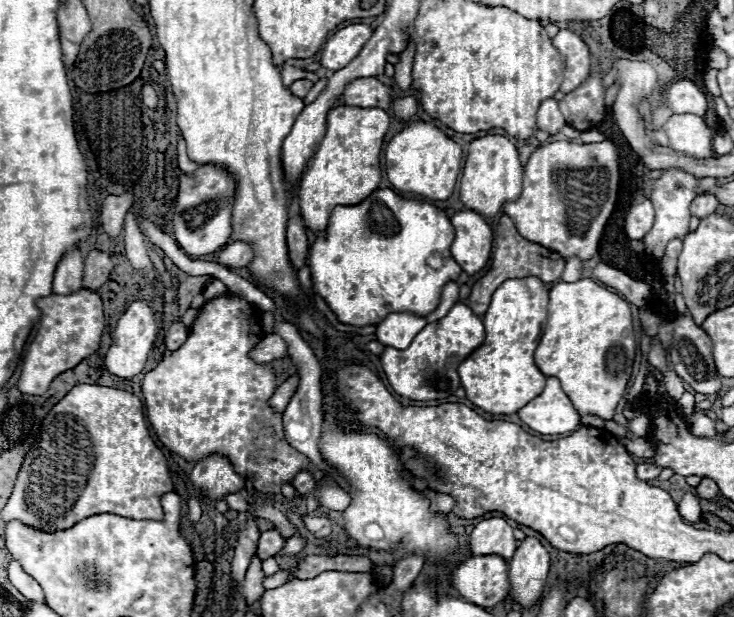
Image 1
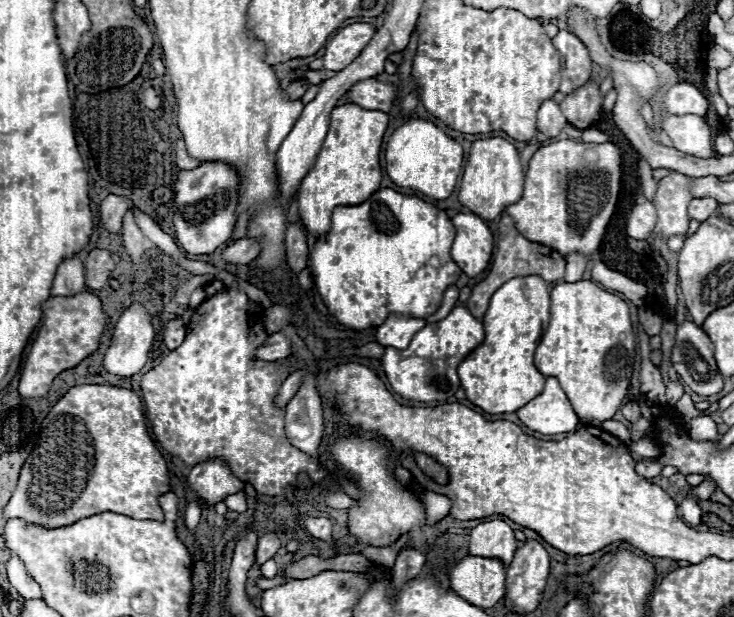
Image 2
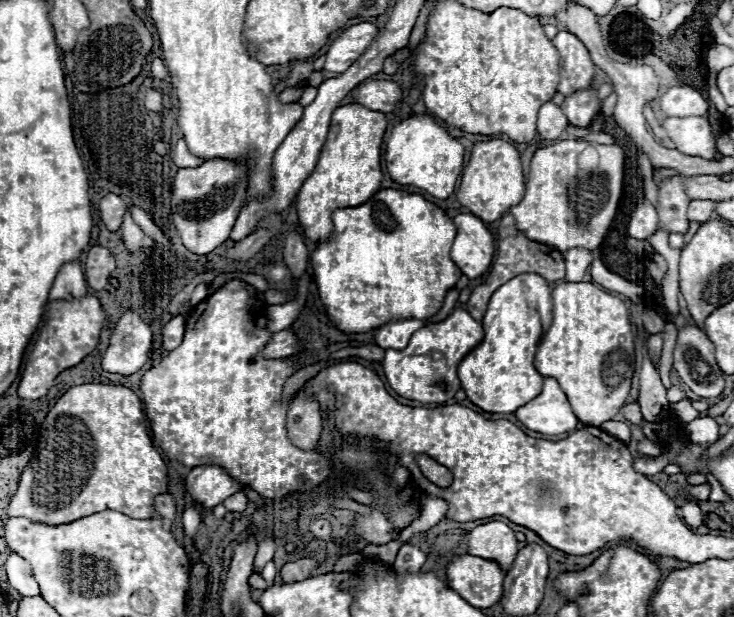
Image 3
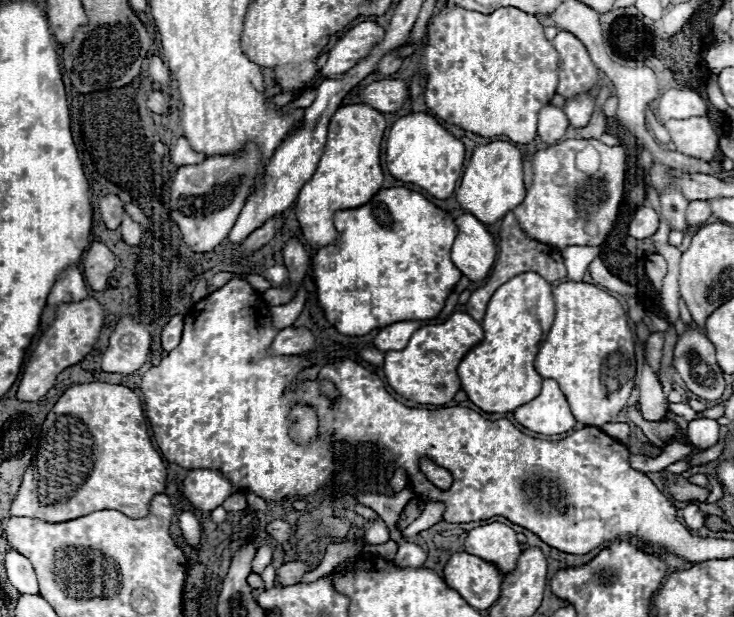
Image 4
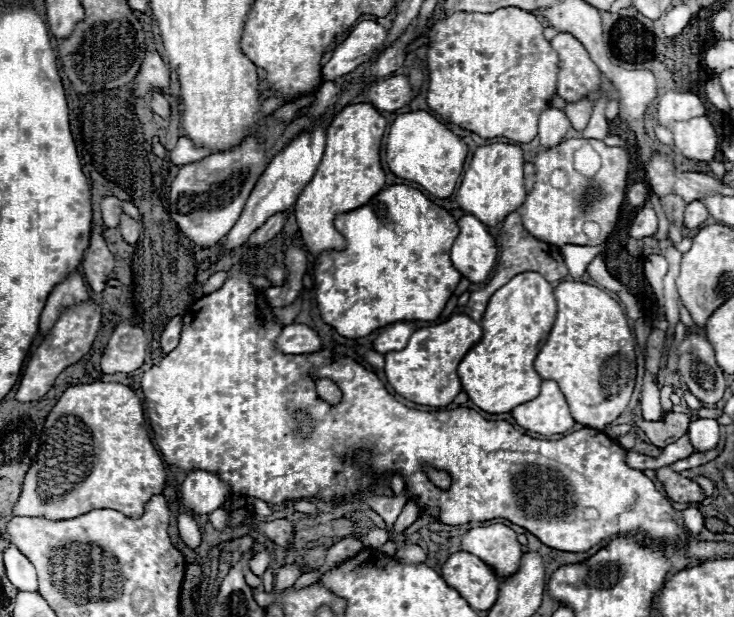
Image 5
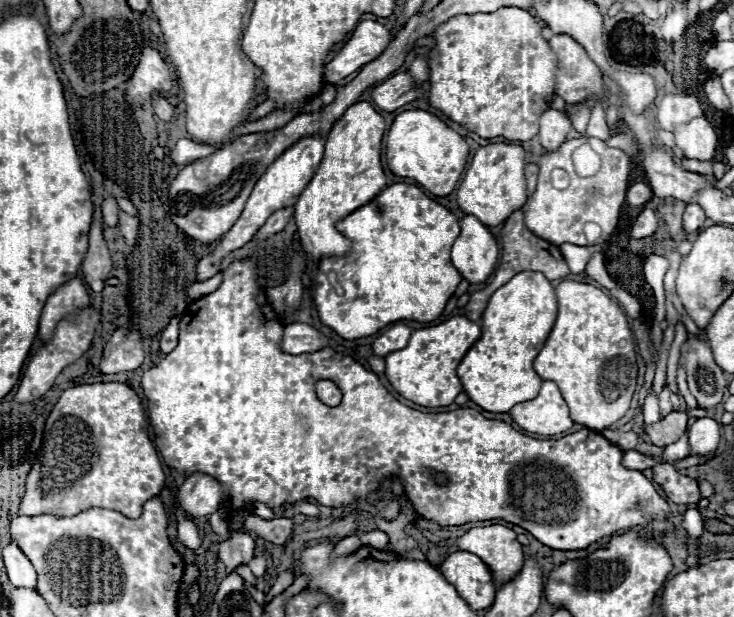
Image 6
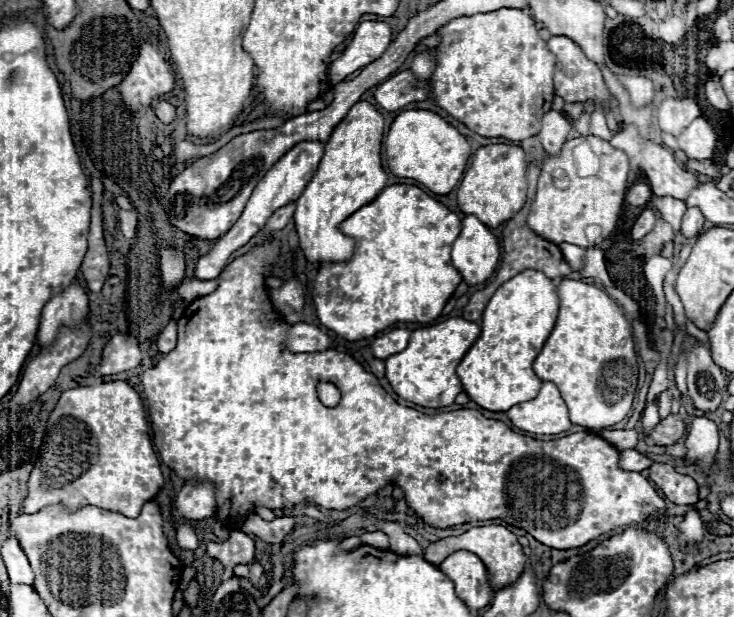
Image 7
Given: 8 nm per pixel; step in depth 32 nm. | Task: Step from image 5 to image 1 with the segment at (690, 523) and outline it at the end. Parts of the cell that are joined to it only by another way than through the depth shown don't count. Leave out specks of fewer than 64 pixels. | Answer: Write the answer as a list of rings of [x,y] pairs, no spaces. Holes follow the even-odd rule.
[[[686,492],[686,494],[682,496],[680,504],[678,504],[678,510],[680,510],[680,514],[682,514],[684,520],[688,520],[688,522],[698,522],[698,520],[700,520],[700,514],[702,514],[698,496],[692,494],[692,492]]]

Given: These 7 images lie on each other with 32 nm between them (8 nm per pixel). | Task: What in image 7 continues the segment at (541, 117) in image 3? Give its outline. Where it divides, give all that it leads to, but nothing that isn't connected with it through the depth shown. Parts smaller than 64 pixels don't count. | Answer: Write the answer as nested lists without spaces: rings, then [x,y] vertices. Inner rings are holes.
[[[548,110],[542,116],[542,130],[540,130],[540,142],[546,150],[546,154],[558,154],[562,144],[568,140],[568,132],[572,130],[572,122],[564,112]]]

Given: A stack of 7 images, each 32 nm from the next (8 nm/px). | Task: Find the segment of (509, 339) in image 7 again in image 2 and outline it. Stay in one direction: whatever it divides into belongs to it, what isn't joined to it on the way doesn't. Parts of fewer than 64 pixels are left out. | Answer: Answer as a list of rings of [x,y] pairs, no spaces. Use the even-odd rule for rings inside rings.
[[[520,276],[504,282],[492,296],[490,308],[484,314],[484,342],[466,356],[466,360],[458,366],[458,376],[462,380],[462,388],[466,390],[466,398],[480,406],[490,414],[510,414],[520,410],[524,402],[530,402],[544,388],[544,376],[534,366],[534,350],[542,338],[542,332],[548,324],[548,308],[550,308],[550,290],[548,284],[540,276]]]

